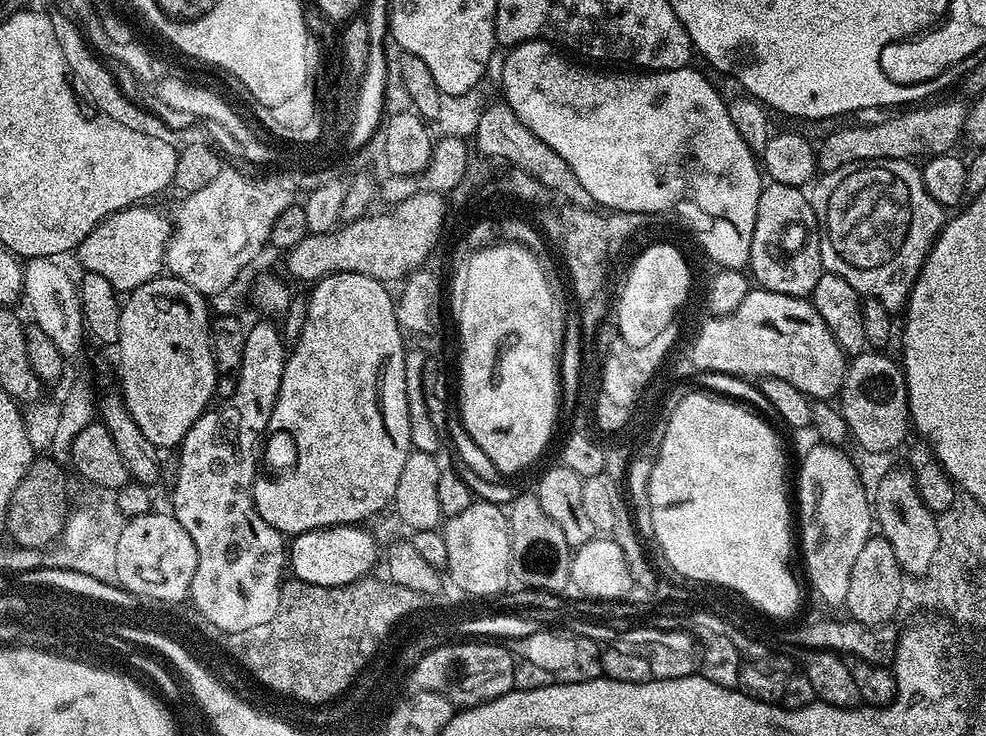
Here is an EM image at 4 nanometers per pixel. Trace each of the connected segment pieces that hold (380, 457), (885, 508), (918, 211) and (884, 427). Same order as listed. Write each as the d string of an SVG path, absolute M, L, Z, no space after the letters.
M336 272L333 276L324 276L315 281L312 296L307 297L308 313L306 326L302 326L302 338L291 345L282 370L282 386L278 390L278 398L274 402L272 417L268 423L266 439L262 444L262 470L257 471L256 481L252 487L254 506L274 530L283 532L285 537L295 538L303 532L313 532L319 528L332 528L336 524L363 525L364 520L376 516L385 507L391 505L394 490L398 490L398 477L402 475L402 466L406 466L406 458L413 451L410 438L410 414L408 413L408 395L406 394L406 347L405 333L396 317L394 296L387 292L385 285L373 276L357 272Z
M896 468L893 472L888 472L880 480L876 492L874 488L874 520L878 525L879 535L885 536L894 550L894 558L898 558L898 564L902 573L909 577L923 572L925 564L931 559L932 550L936 547L936 530L933 523L937 520L937 513L932 512L922 502L922 498L916 489L916 477L911 471L904 468Z
M859 160L823 173L811 185L810 199L820 227L824 271L846 278L861 297L882 302L886 310L899 313L907 305L914 282L946 223L945 205L926 194L920 168L911 160Z
M866 350L860 356L851 357L844 370L844 385L840 388L838 407L846 418L846 426L853 441L857 440L868 452L892 452L910 436L908 415L908 387L904 381L904 369L880 350Z

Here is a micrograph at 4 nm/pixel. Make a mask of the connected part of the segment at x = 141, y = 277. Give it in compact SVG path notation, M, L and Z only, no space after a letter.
M152 206L123 208L108 216L75 249L79 267L85 273L93 272L108 279L110 286L119 294L127 294L138 286L150 282L165 271L164 252L172 236L173 221L164 212Z

